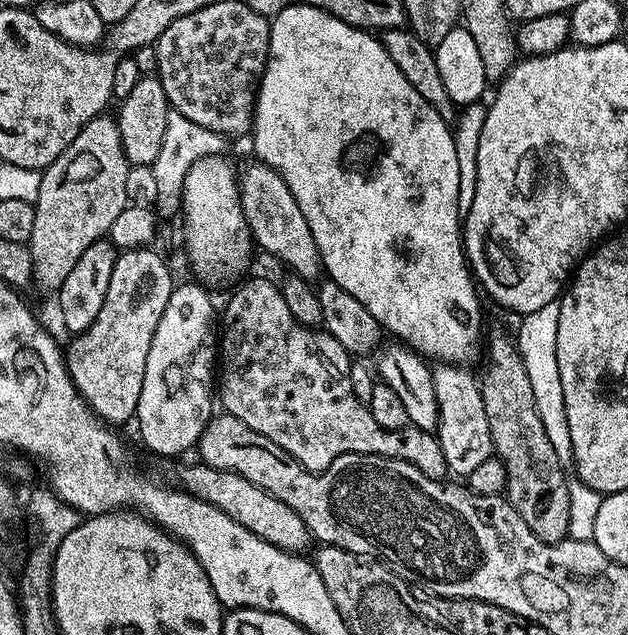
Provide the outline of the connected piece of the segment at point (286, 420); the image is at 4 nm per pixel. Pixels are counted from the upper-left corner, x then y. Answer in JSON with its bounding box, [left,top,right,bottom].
[218,278,446,481]

